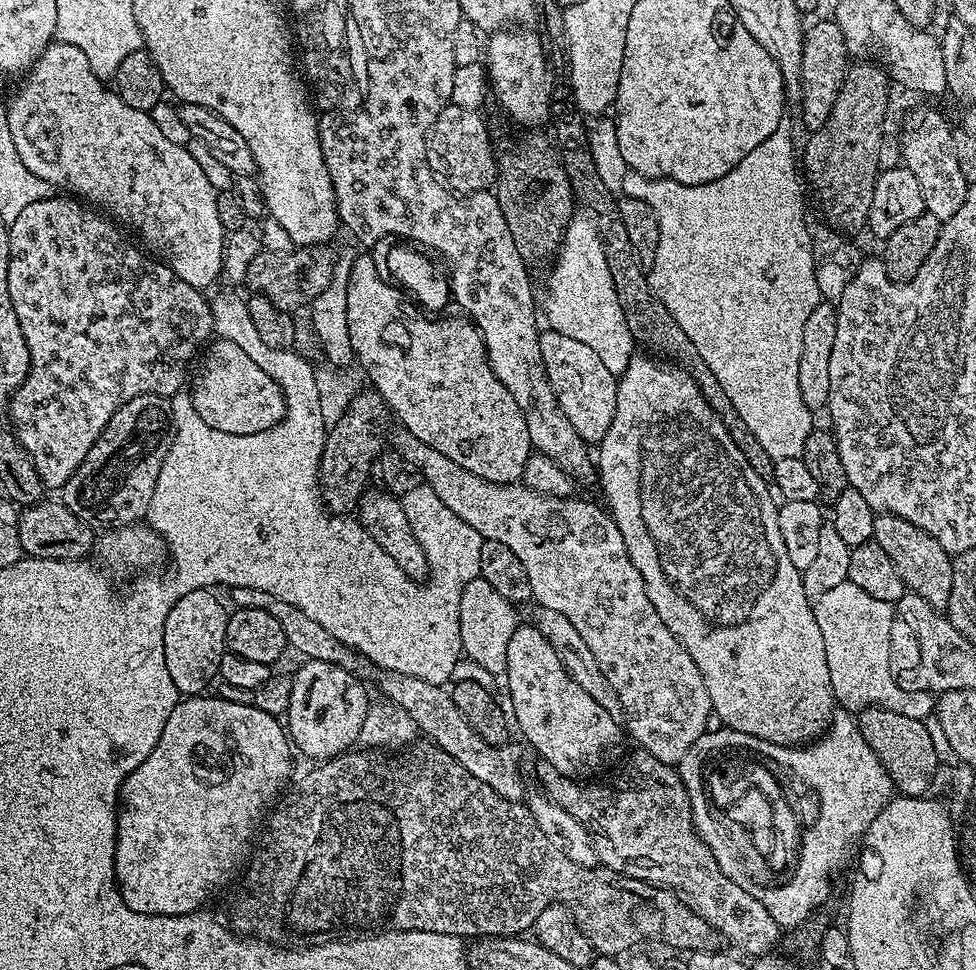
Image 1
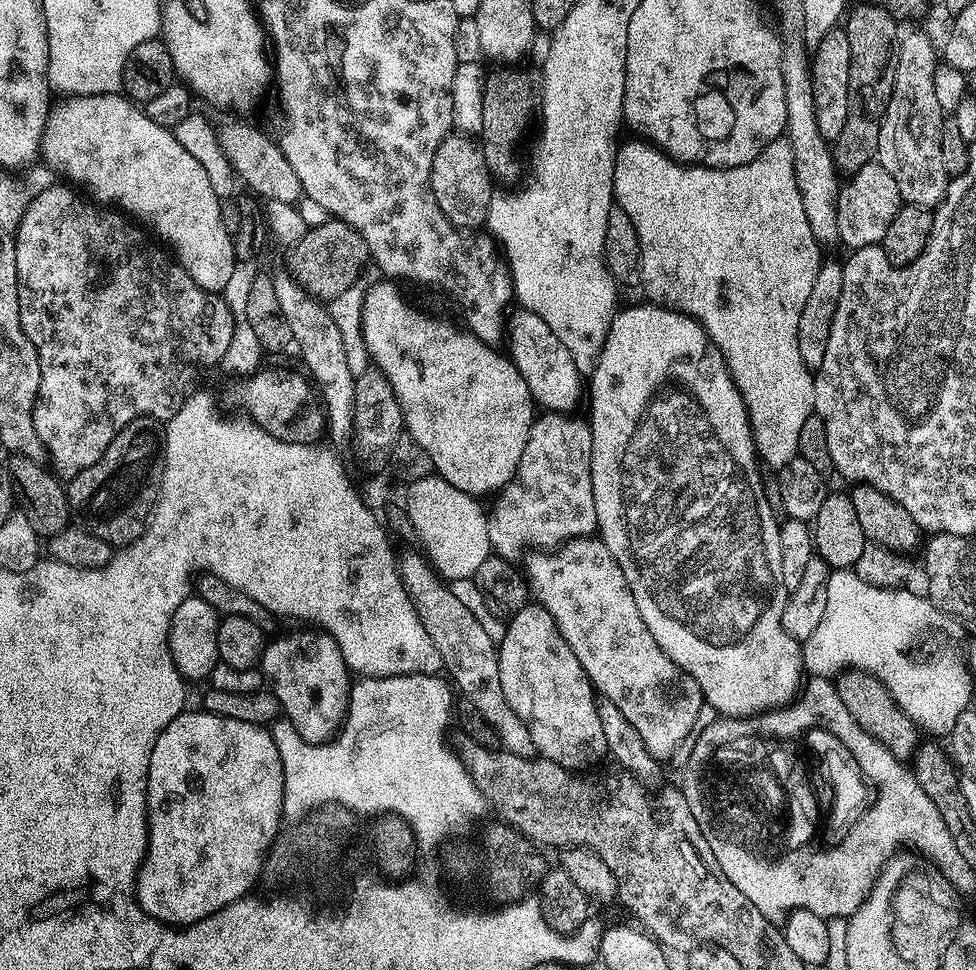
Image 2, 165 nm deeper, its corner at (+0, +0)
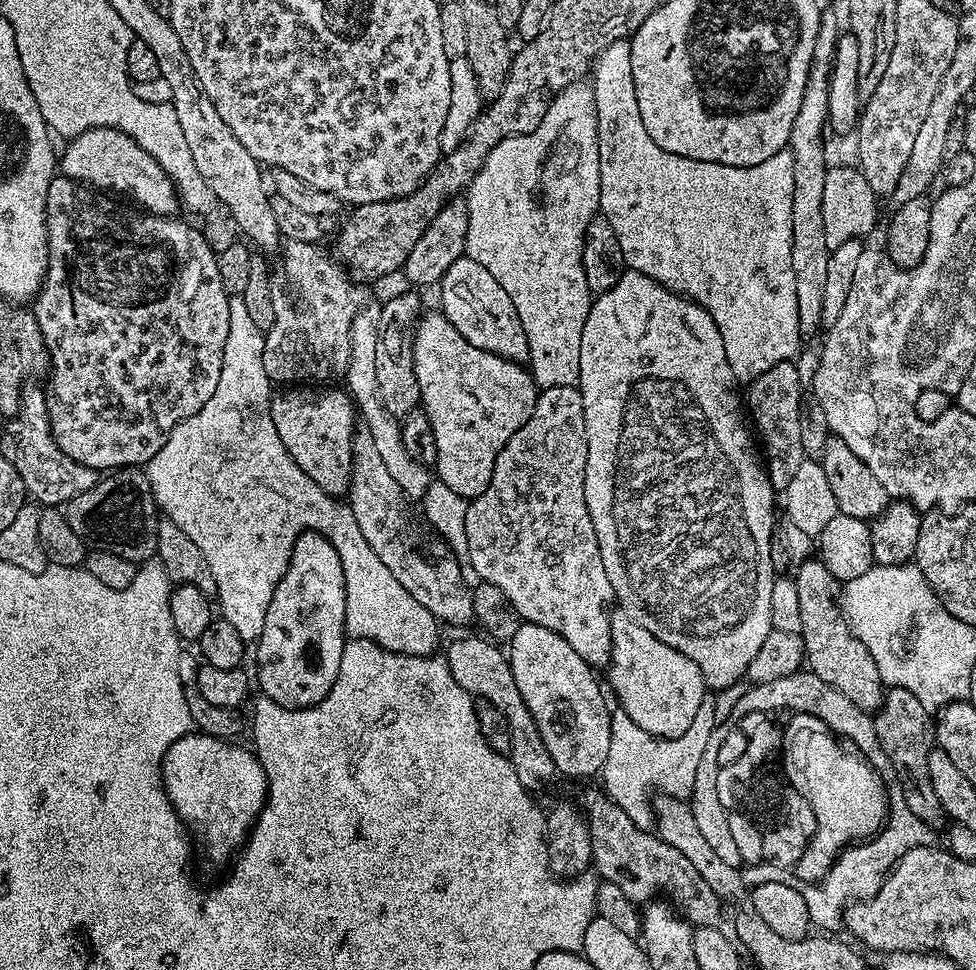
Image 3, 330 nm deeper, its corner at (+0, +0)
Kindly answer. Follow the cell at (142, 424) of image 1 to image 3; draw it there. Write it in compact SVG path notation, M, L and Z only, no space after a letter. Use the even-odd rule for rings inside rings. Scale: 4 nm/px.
M129 466L109 471L105 476L108 476L105 480L104 477L97 479L93 488L68 501L66 515L70 527L73 528L74 534L78 534L78 538L84 540L85 545L91 546L93 549L101 548L110 554L118 554L122 558L134 561L138 566L143 565L155 557L160 533L158 505L148 481L148 473L143 467Z

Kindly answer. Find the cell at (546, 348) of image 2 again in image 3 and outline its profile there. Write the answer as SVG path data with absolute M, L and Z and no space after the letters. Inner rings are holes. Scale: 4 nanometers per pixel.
M466 254L446 270L438 285L440 291L439 311L470 342L470 346L478 346L478 350L486 350L490 354L502 357L503 360L524 362L528 360L528 342L520 325L518 310L514 310L514 302L510 302L510 294L502 290L502 286L490 275L486 266L478 266Z

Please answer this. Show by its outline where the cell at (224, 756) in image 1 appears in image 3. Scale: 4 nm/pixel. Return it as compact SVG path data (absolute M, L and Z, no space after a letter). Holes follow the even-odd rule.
M193 730L171 744L160 763L164 793L168 796L168 801L184 821L195 847L199 851L201 848L205 858L212 864L227 865L235 857L268 803L268 775L266 770L262 770L262 762L251 747L243 748L236 743L240 742L229 742L227 739Z

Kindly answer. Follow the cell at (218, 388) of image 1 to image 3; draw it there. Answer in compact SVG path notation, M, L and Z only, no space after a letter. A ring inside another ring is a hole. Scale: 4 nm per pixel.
M284 386L272 397L269 414L272 415L274 427L278 430L278 437L282 438L282 446L298 462L298 466L314 482L326 490L326 494L340 498L345 495L350 486L352 473L352 433L358 427L358 408L353 397L340 386Z

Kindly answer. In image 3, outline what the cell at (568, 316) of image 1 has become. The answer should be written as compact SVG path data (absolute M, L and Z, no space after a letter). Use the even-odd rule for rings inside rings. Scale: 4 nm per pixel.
M577 82L566 86L550 102L542 122L538 122L533 128L521 131L515 136L508 136L500 140L494 150L482 162L478 174L472 179L466 189L468 202L468 229L466 230L466 255L478 266L486 266L490 275L499 282L502 290L510 294L510 302L514 302L514 310L518 310L518 318L528 342L528 360L532 380L537 389L543 390L550 386L577 386L580 383L580 367L578 366L578 354L582 354L582 326L586 326L586 314L590 314L590 306L594 299L594 293L586 282L586 270L582 262L584 253L584 235L590 226L590 222L600 211L600 155L598 154L598 118L594 106L594 90L591 83Z

